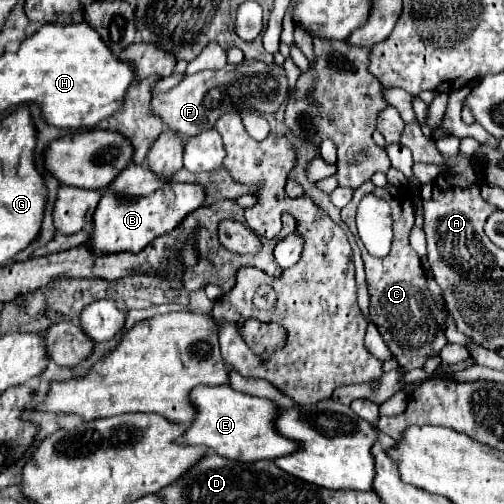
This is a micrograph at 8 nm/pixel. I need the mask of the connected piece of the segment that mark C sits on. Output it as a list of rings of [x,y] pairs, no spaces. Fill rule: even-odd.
[[[371,181],[361,185],[353,199],[349,201],[347,207],[341,209],[341,219],[347,223],[351,233],[355,235],[357,245],[361,247],[362,258],[365,261],[365,273],[367,273],[367,285],[369,285],[369,295],[371,295],[371,321],[377,325],[379,333],[383,335],[389,351],[397,357],[399,365],[403,371],[411,371],[417,367],[423,367],[425,359],[429,355],[439,355],[441,347],[447,343],[445,331],[443,331],[443,319],[445,315],[433,307],[433,297],[425,287],[425,271],[421,267],[419,255],[413,251],[409,245],[409,233],[413,229],[415,221],[415,205],[413,205],[413,193],[409,187],[375,187]],[[367,193],[375,193],[383,197],[393,211],[393,247],[391,253],[385,259],[377,259],[367,253],[367,249],[361,243],[355,227],[355,211],[357,205]]]

